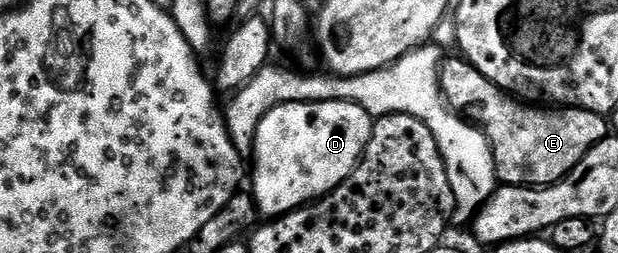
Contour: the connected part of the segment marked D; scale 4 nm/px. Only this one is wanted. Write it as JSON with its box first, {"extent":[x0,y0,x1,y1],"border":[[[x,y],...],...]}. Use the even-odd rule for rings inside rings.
{"extent":[255,100,373,218],"border":[[[344,100],[282,104],[255,131],[255,207],[263,218],[278,218],[329,195],[359,165],[371,140],[373,118]]]}

